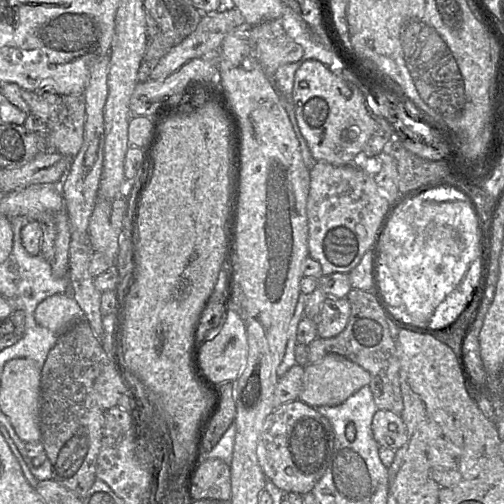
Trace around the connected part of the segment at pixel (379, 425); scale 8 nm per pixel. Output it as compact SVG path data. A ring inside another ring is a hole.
M377 410L371 424L372 434L380 448L394 451L407 441L407 428L402 418L388 410Z

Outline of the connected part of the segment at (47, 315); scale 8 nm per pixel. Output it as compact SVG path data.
M62 293L43 300L37 306L34 318L39 326L63 333L77 321L84 320L85 313L74 298Z

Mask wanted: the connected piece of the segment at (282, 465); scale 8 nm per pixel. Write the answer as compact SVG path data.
M296 399L278 408L266 419L257 447L258 463L267 480L283 492L310 493L330 465L334 431L316 408Z

